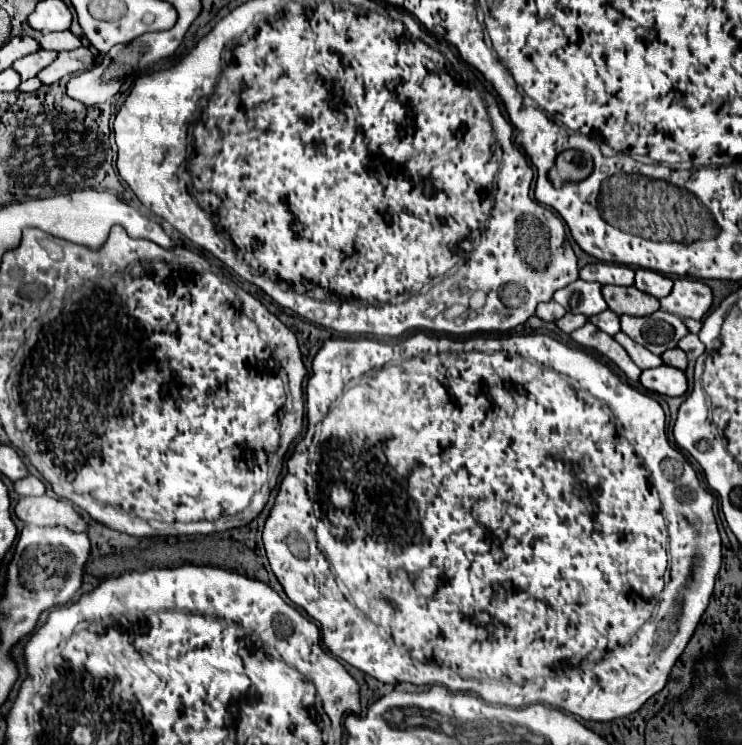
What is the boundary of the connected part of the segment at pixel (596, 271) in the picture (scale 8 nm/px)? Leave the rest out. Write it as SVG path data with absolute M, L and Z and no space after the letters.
M596 262L588 264L580 270L580 278L588 282L600 282L604 284L616 284L616 286L630 286L634 284L634 270L628 266L618 266L618 264L606 264L606 262Z

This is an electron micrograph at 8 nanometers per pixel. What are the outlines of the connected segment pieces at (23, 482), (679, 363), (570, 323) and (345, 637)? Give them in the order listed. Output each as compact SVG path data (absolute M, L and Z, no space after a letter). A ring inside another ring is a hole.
M26 476L20 478L18 482L14 482L14 492L18 496L42 496L44 494L44 482L36 476Z
M672 348L672 350L666 350L664 354L662 354L662 360L664 360L664 364L668 364L668 366L674 366L674 368L678 368L678 370L686 370L686 354L682 352L682 350L678 350L678 348Z
M566 314L564 318L560 318L560 320L556 320L556 326L562 330L562 332L566 332L566 334L572 334L574 330L578 330L578 328L582 328L584 324L586 324L586 316L582 316L582 314Z
M418 332L404 342L378 342L370 338L334 338L326 340L324 346L318 350L312 362L312 376L306 386L306 416L308 416L308 430L304 438L296 444L294 454L290 456L286 464L286 476L280 484L280 492L276 496L276 504L270 512L270 518L266 520L263 528L262 540L266 548L266 556L270 562L272 572L276 574L278 582L282 584L286 596L300 608L306 610L306 614L320 624L320 636L322 644L338 658L348 662L350 666L366 672L368 676L386 682L386 684L408 683L417 686L419 691L432 688L432 684L438 684L442 688L448 688L450 694L468 694L478 696L480 700L488 704L502 704L506 708L520 708L528 704L550 704L552 708L560 708L564 712L570 712L574 716L580 716L584 720L596 720L596 722L610 722L614 718L624 718L636 710L642 708L642 704L652 698L656 692L660 692L666 686L668 674L686 648L688 640L692 638L696 624L700 616L704 614L710 594L714 588L714 578L718 574L720 562L722 562L722 542L716 526L716 518L712 514L714 496L700 484L694 468L688 464L684 454L670 446L666 436L666 416L662 406L656 399L644 392L638 392L636 388L628 386L625 379L620 378L608 364L598 362L598 358L587 350L562 344L550 336L540 333L509 334L507 336L493 337L475 335L465 338L446 338L446 336L428 336L424 332ZM482 390L482 398L490 398L490 406L454 406L454 402L466 402L466 398L474 398ZM652 626L652 638L650 644L644 646L642 640L638 640L638 632Z

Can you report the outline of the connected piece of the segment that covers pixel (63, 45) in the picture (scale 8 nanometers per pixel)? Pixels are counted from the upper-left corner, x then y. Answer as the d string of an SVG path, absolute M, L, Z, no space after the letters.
M50 32L50 34L44 34L40 40L38 40L40 48L44 50L54 50L54 52L62 52L62 50L74 50L78 46L82 46L82 42L70 32Z

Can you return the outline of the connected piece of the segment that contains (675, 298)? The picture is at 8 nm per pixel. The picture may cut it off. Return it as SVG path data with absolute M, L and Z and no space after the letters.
M676 278L672 292L664 296L660 304L664 310L676 316L702 320L712 306L712 290L698 280Z

